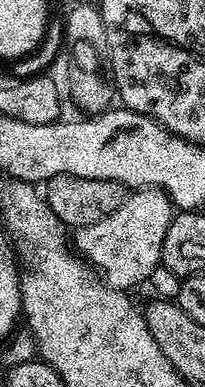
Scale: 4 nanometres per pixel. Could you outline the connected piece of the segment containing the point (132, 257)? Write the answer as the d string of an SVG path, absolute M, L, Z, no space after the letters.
M139 188L126 195L123 206L115 214L107 214L107 218L91 226L76 229L71 244L109 287L130 290L136 284L144 285L161 264L163 238L167 238L167 226L171 226L174 215L169 196L160 188Z

